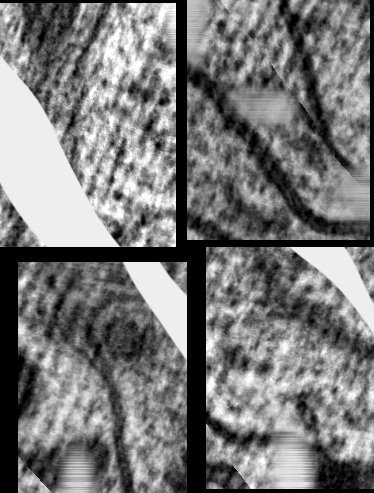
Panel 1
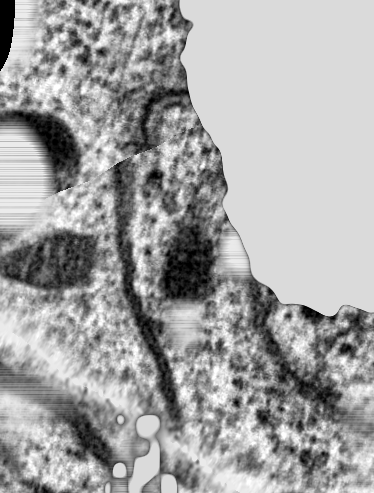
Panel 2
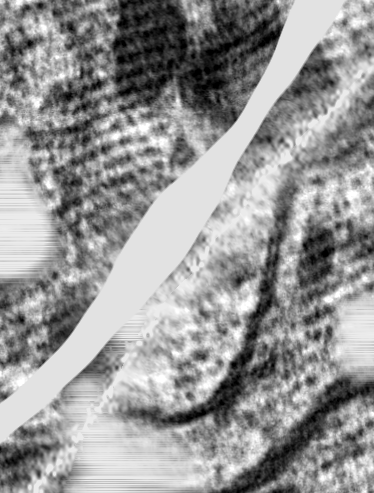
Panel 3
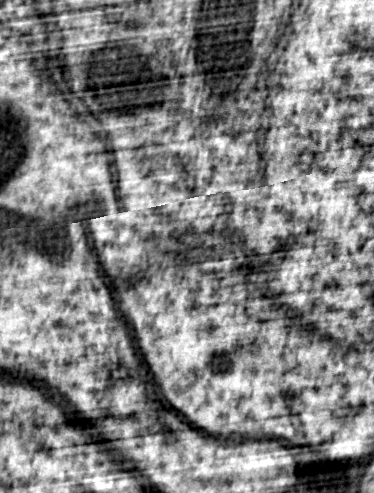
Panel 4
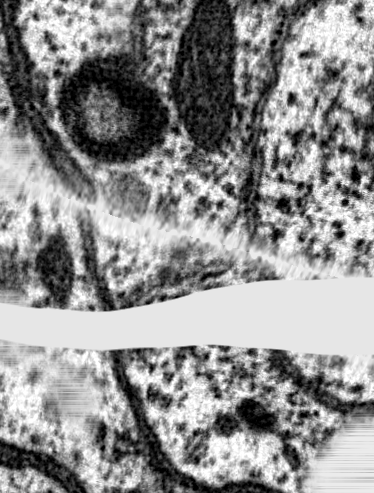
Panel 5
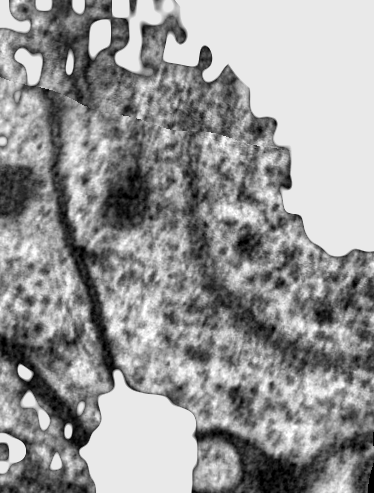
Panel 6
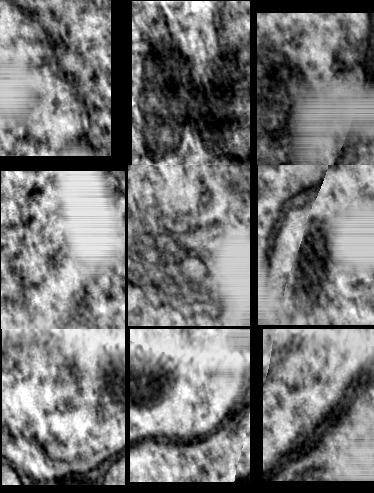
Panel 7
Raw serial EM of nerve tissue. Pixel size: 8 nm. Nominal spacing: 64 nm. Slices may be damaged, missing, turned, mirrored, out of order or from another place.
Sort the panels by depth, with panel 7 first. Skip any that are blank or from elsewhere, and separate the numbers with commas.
7, 3, 5, 4, 1, 6, 2

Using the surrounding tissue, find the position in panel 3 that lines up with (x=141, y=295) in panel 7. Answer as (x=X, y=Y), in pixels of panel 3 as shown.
(x=108, y=244)

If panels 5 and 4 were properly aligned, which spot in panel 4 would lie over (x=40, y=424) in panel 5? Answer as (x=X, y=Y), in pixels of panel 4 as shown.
(x=34, y=351)

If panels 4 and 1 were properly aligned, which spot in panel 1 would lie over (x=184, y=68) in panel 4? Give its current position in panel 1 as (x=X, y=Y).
(x=10, y=45)

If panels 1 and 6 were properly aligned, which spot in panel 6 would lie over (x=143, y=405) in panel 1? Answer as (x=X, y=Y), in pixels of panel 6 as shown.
(x=85, y=129)

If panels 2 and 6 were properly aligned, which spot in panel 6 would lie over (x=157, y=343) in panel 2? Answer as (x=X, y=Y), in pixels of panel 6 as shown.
(x=90, y=274)

